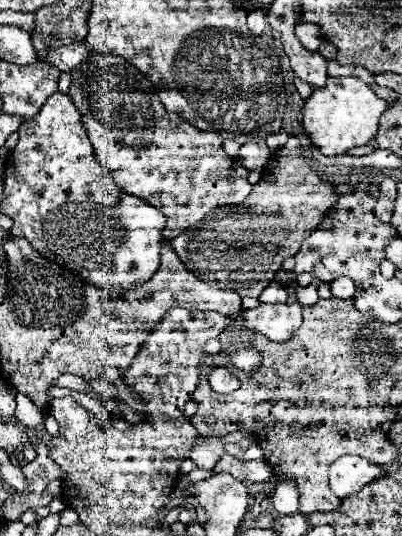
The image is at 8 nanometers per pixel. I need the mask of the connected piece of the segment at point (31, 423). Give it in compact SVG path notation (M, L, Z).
M16 394L16 418L28 426L30 430L34 430L34 436L38 436L38 432L44 432L44 418L42 412L32 404L32 400L24 394Z

